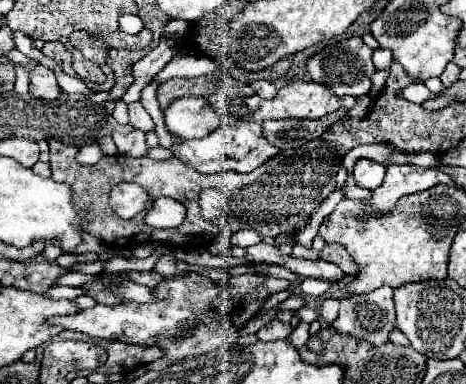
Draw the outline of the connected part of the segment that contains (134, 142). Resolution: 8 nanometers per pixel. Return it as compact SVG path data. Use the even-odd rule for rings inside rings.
M133 129L128 134L115 132L111 137L122 155L143 157L149 150L146 143L146 134L139 129Z

